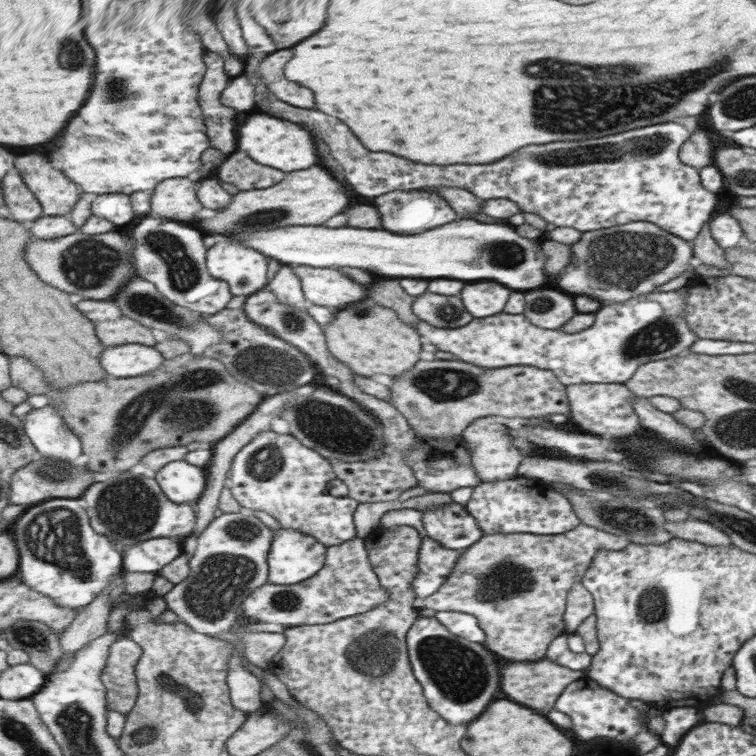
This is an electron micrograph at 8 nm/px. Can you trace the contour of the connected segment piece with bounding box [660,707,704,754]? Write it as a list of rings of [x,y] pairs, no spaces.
[[[693,707],[674,708],[664,711],[663,716],[666,720],[666,728],[660,735],[660,739],[672,754],[687,732],[695,724],[704,721],[704,710]]]

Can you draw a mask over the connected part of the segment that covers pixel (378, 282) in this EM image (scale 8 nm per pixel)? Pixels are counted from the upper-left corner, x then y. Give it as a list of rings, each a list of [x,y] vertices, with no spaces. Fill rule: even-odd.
[[[377,277],[368,286],[370,287],[370,297],[376,303],[386,308],[392,308],[402,322],[415,326],[419,319],[412,310],[415,297],[410,296],[397,279]]]

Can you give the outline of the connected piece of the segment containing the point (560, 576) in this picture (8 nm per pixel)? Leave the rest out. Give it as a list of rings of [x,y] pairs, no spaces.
[[[584,522],[564,535],[535,535],[526,532],[485,534],[465,548],[446,583],[434,595],[418,597],[416,605],[419,609],[448,612],[467,612],[477,618],[480,628],[488,633],[487,649],[503,656],[508,661],[539,661],[544,658],[548,642],[553,642],[562,634],[562,610],[567,607],[566,596],[575,584],[585,578],[590,563],[598,551],[624,550],[630,543],[630,536],[606,532],[594,528]]]

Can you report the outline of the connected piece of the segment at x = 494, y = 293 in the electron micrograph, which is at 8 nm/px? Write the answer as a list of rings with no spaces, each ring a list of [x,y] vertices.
[[[476,282],[465,284],[458,295],[466,300],[464,305],[474,318],[486,318],[504,311],[512,292],[513,289],[504,288],[496,282]]]

